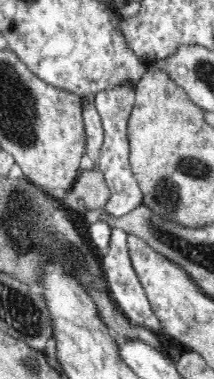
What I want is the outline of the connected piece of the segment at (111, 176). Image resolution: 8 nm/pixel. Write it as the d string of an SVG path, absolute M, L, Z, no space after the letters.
M128 79L115 87L98 90L94 94L95 107L100 113L102 127L104 127L104 142L102 142L102 150L98 156L98 164L110 189L110 198L104 206L110 223L110 218L124 217L125 214L143 204L141 187L134 176L127 156L130 154L130 149L127 148L126 126L134 98L135 91L132 86L128 85Z

